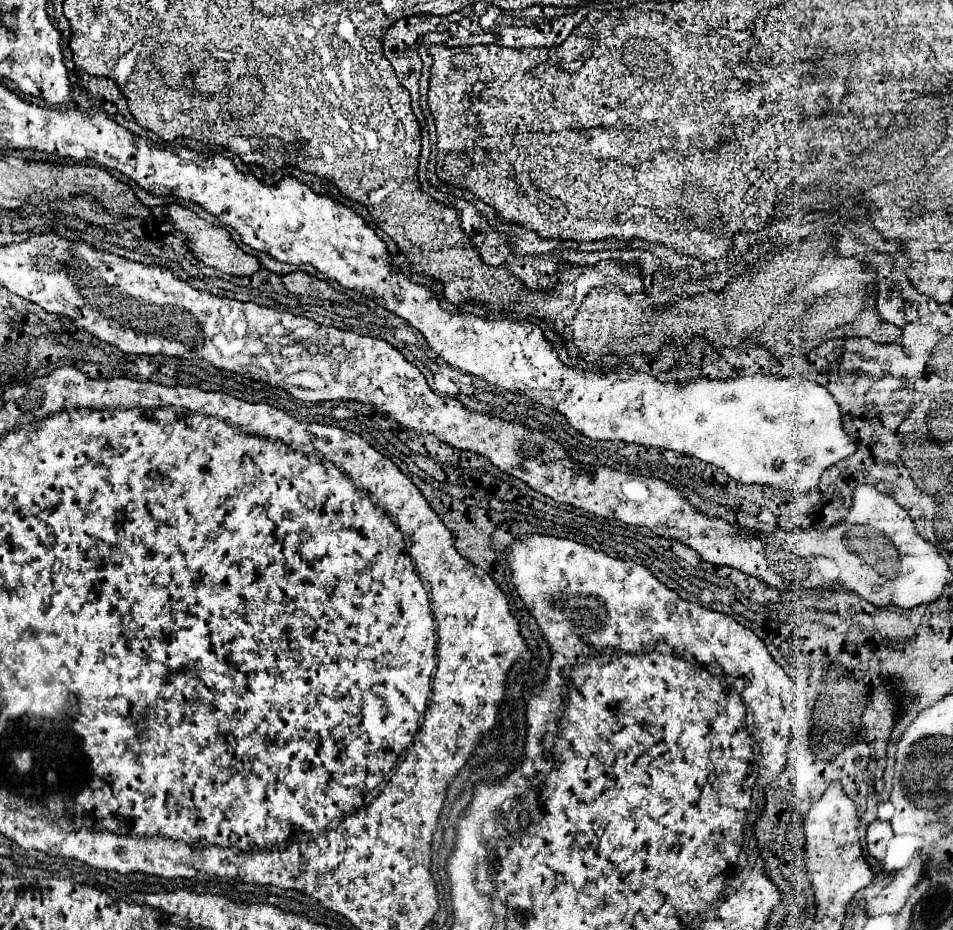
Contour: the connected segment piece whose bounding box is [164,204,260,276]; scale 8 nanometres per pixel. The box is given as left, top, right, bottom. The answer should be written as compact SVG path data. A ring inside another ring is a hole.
M168 204L164 208L164 212L172 218L172 222L174 222L176 228L180 228L182 232L186 232L190 250L204 264L208 264L212 268L218 268L218 270L222 270L226 274L232 274L232 276L248 276L248 274L254 274L256 270L260 270L258 258L254 258L252 254L246 254L244 250L240 250L236 246L236 242L232 240L232 236L230 236L228 230L222 230L222 228L218 228L218 226L214 226L214 224L198 218L190 208L186 208L182 204Z

